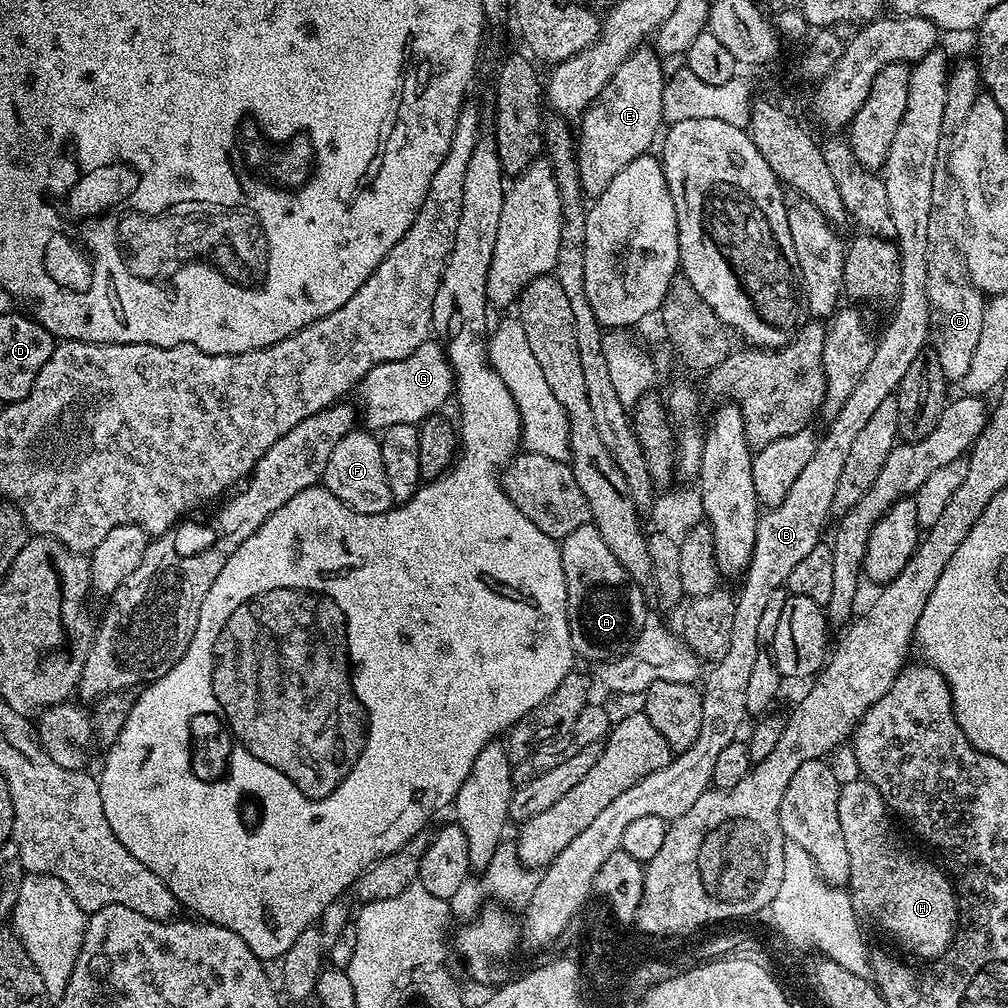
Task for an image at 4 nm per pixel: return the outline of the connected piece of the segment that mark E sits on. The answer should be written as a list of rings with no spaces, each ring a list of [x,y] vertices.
[[[641,46],[633,50],[626,62],[614,70],[614,78],[606,82],[602,94],[598,94],[594,103],[579,117],[576,165],[585,197],[600,196],[625,166],[630,166],[634,158],[645,155],[655,140],[657,143],[660,124],[664,120],[666,83],[666,71],[659,59],[661,57],[651,47]]]

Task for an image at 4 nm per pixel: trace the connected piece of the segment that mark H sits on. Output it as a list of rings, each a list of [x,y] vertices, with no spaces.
[[[863,778],[845,779],[838,794],[838,823],[842,826],[842,838],[846,841],[846,854],[850,854],[850,878],[846,888],[856,907],[857,917],[877,924],[896,944],[901,944],[908,952],[921,957],[921,961],[935,960],[948,949],[950,928],[948,920],[958,916],[958,892],[949,873],[939,863],[931,864],[924,856],[915,856],[908,848],[900,845],[898,837],[892,833],[892,820],[888,803],[878,794],[870,781]]]

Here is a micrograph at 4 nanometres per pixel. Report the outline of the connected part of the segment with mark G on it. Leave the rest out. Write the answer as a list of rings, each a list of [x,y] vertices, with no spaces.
[[[429,338],[406,358],[382,362],[365,374],[358,385],[362,424],[368,430],[383,430],[395,424],[420,425],[428,416],[437,415],[454,392],[452,365],[444,353],[443,343]]]

